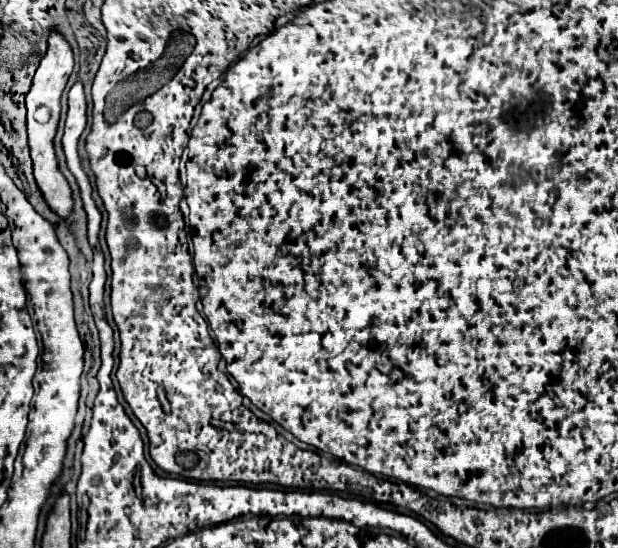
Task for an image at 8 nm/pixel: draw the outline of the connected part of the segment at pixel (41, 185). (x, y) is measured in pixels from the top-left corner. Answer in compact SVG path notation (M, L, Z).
M52 33L48 39L48 53L44 55L44 59L40 61L32 87L26 95L26 107L28 107L28 145L30 145L30 155L32 155L32 163L34 163L34 179L38 183L38 189L44 195L44 201L48 203L48 207L62 217L66 223L72 215L72 189L66 181L66 177L60 173L58 169L58 159L56 159L56 151L54 151L54 135L58 129L58 121L60 121L60 97L62 91L68 83L68 77L72 73L74 67L74 57L72 57L72 49L66 43L66 39L60 33Z

